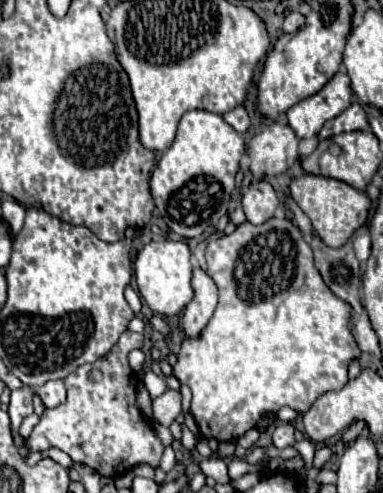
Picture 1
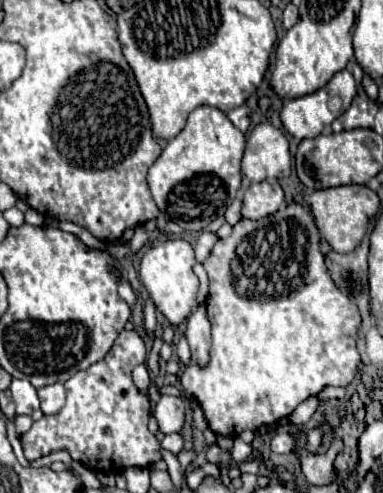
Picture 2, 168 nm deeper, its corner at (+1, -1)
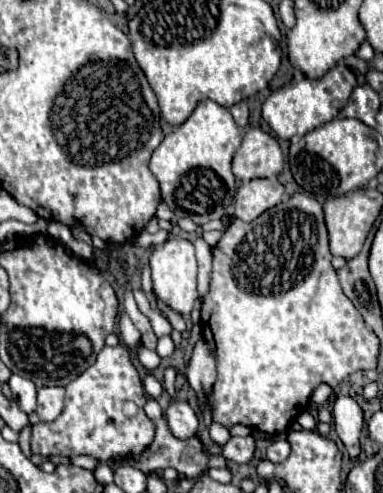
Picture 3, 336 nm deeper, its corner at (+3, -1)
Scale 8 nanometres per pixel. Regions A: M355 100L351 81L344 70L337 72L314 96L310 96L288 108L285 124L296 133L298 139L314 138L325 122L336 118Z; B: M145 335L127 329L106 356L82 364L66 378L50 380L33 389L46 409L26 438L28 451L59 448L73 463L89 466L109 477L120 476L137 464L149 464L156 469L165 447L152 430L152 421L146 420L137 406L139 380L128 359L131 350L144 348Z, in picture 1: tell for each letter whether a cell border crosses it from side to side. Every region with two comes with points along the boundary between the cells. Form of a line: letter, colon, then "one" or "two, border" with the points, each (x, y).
A: one
B: two, border (63, 379), (66, 390), (65, 400), (60, 405), (46, 409)

